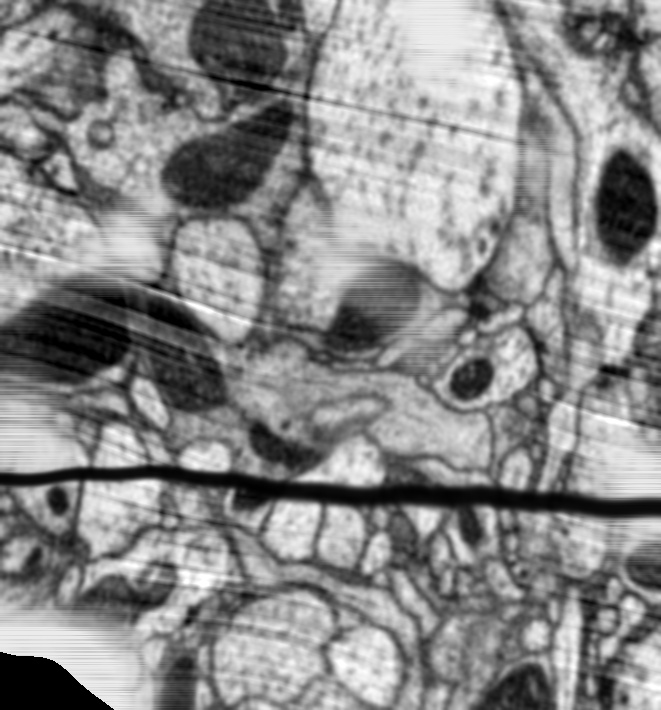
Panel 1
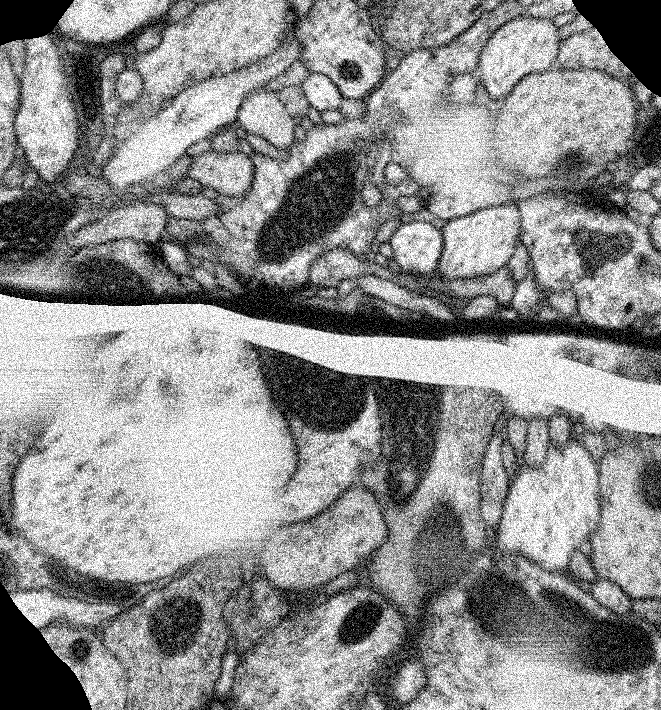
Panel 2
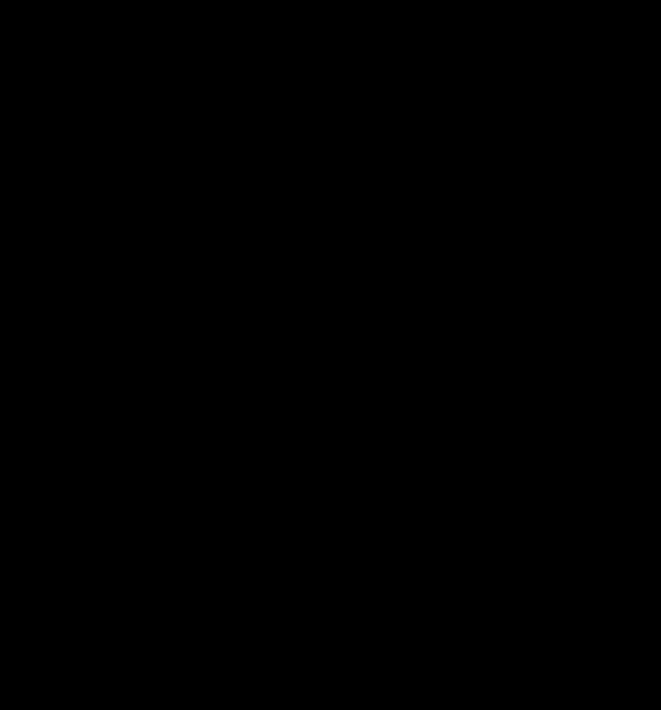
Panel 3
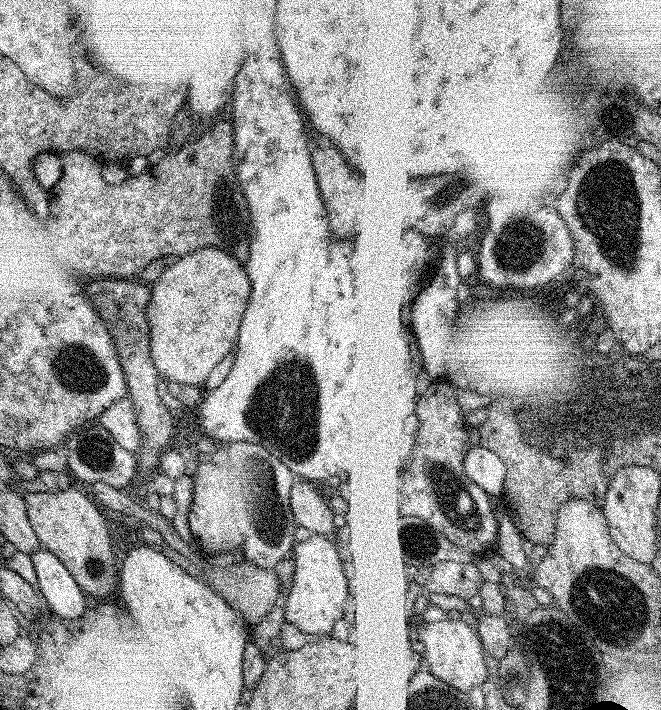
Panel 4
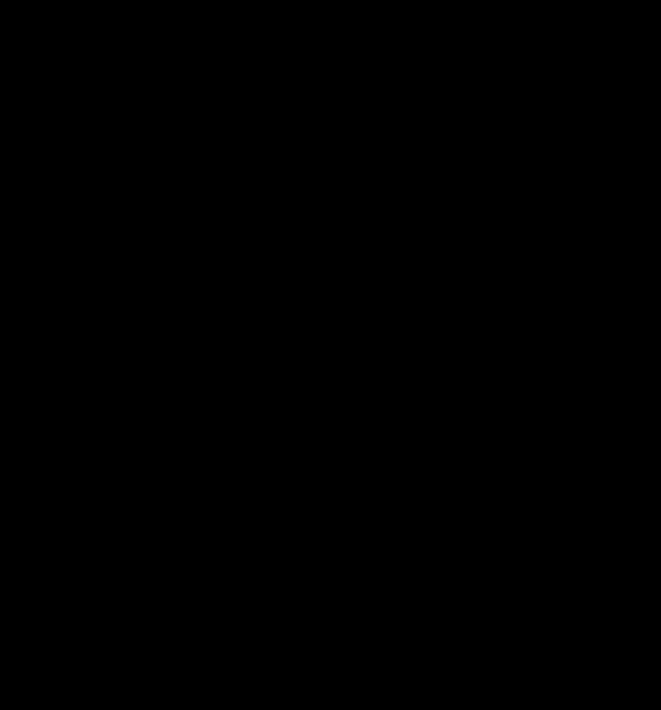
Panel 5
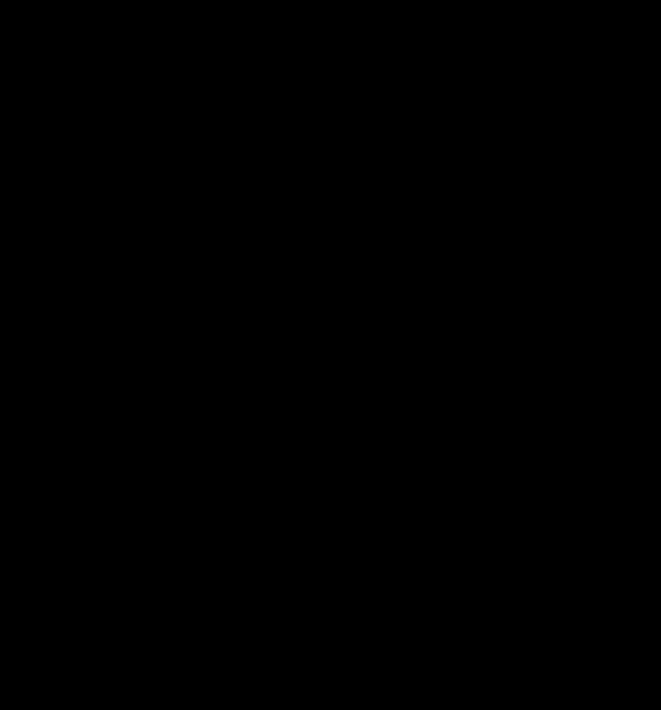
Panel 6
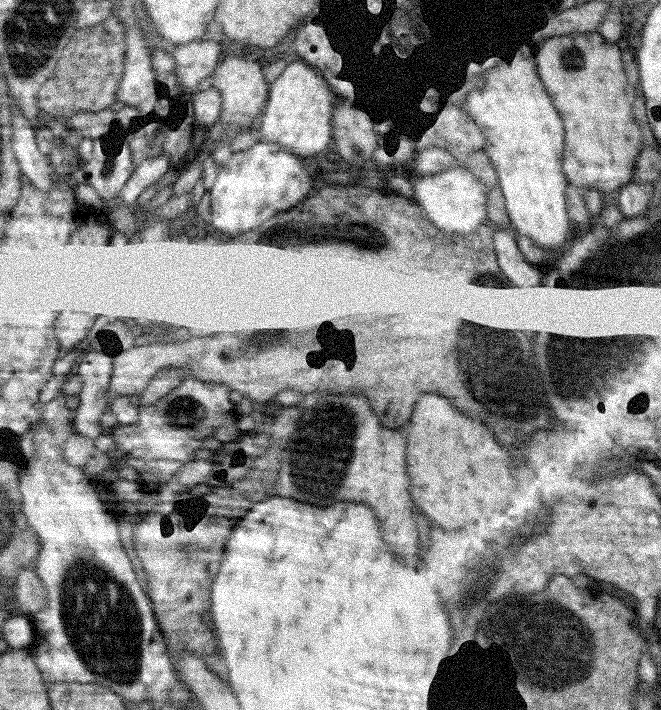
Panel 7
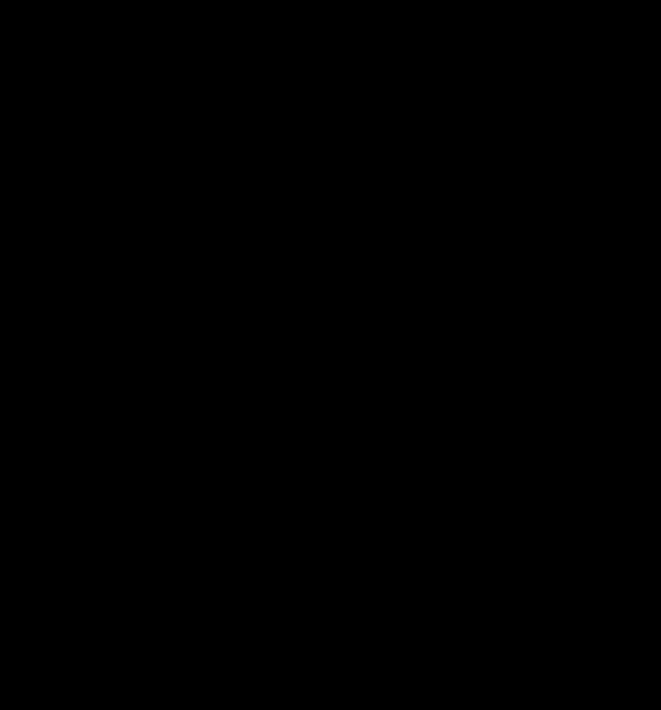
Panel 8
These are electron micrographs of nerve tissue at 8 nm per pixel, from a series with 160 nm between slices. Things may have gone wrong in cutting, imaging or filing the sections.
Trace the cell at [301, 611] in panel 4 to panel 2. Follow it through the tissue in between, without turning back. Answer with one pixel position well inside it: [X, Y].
[484, 241]

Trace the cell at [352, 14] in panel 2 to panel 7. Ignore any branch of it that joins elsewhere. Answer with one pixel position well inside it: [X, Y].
[109, 169]

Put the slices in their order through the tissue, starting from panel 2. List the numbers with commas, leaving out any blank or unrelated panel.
2, 7, 1, 4

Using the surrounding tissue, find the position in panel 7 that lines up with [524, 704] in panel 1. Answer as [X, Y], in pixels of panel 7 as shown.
[26, 38]

